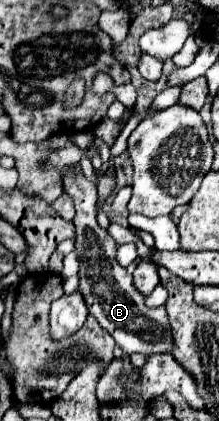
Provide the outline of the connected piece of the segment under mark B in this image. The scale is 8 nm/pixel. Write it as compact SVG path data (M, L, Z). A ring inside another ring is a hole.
M65 176L65 192L75 200L75 252L79 256L79 292L85 298L89 314L115 338L117 346L125 354L139 352L143 356L165 354L173 350L173 334L169 332L169 318L165 306L147 308L143 294L133 288L133 280L127 270L117 262L119 244L97 224L97 186L85 176Z

